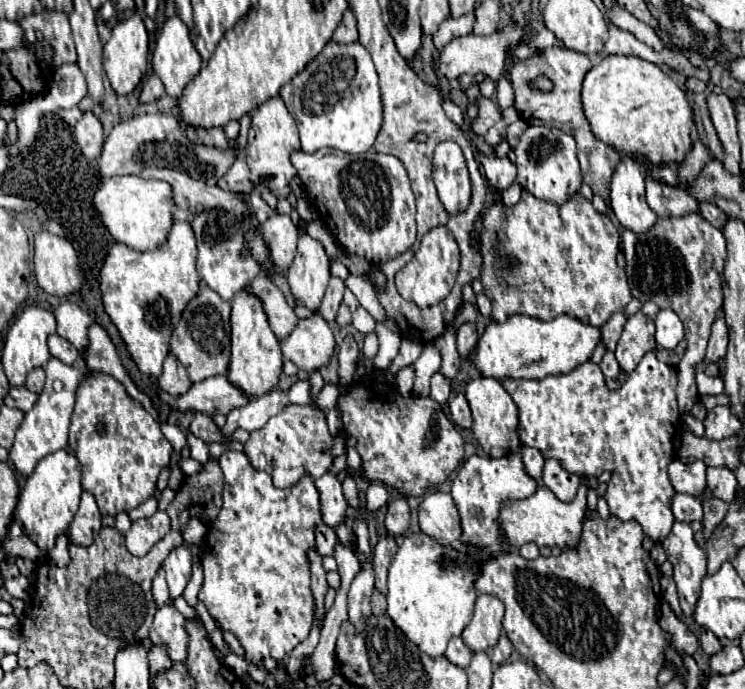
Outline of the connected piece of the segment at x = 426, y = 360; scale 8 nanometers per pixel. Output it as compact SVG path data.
M434 344L424 346L424 352L414 362L414 366L416 366L414 394L420 397L428 397L430 395L430 376L440 368L440 364L442 364L442 358L440 358L438 348Z

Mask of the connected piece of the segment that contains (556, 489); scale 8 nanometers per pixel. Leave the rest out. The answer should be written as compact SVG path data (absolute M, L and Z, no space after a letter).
M548 458L544 464L544 472L542 472L542 482L544 486L548 486L562 502L572 502L576 496L576 490L580 486L580 478L576 474L568 474L568 470L564 470L560 466L560 462L556 462L554 458Z

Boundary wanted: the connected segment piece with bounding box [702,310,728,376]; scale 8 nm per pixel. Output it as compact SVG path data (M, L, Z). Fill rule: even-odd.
M722 310L718 312L716 322L712 324L712 336L708 340L708 348L704 354L704 372L708 376L722 376L722 360L728 346L728 326L724 322Z

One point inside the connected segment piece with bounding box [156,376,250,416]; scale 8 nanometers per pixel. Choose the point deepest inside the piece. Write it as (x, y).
(216, 395)

